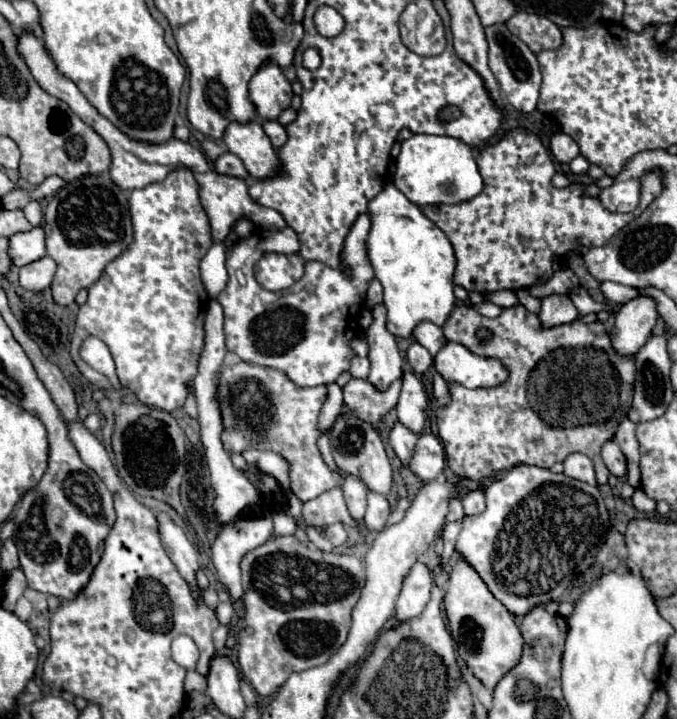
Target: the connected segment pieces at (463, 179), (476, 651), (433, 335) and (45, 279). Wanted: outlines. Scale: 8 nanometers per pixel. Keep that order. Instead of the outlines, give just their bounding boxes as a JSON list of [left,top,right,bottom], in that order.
[[394,135,482,207],[444,559,524,691],[414,321,446,355],[20,255,56,293]]

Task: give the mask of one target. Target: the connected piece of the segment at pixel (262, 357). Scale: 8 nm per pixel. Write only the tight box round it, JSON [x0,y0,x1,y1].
[216,213,374,387]

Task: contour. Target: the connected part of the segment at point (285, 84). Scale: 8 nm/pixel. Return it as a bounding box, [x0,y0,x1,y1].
[248,63,292,119]

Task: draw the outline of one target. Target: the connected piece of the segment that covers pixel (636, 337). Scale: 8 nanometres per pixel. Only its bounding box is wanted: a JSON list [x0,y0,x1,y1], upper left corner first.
[612,295,658,355]

